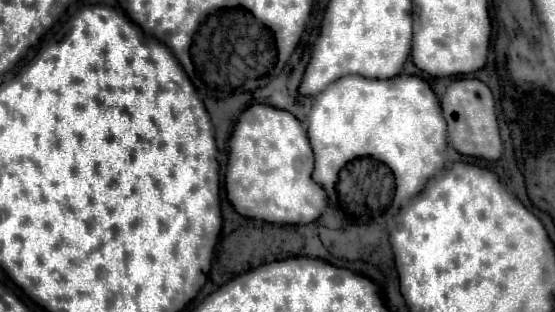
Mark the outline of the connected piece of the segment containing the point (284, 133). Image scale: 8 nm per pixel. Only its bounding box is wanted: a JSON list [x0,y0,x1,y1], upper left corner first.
[226,105,326,225]

